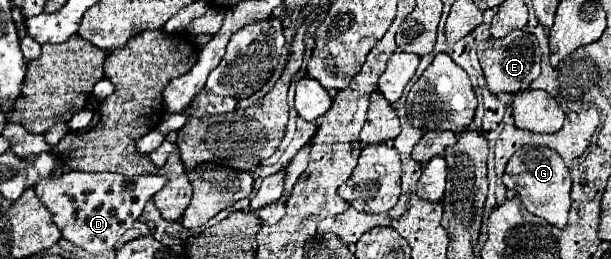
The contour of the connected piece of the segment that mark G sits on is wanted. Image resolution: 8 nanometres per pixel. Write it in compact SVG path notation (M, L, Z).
M530 147L530 149L520 149L506 165L506 173L502 177L504 185L508 189L512 189L520 201L524 203L524 207L546 219L550 225L556 225L560 229L566 227L568 221L568 211L570 211L570 187L572 187L572 179L570 173L562 161L562 157L558 153L554 153L548 147Z

